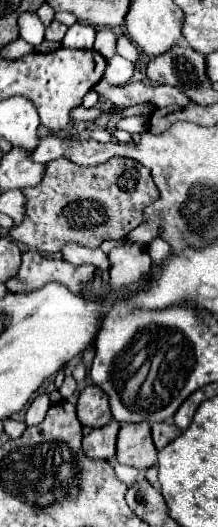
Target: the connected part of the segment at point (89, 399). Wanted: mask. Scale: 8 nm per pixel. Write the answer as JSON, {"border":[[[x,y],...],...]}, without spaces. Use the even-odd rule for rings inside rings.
{"border":[[[85,386],[77,400],[77,418],[83,426],[99,428],[111,422],[107,394],[99,386]]]}

